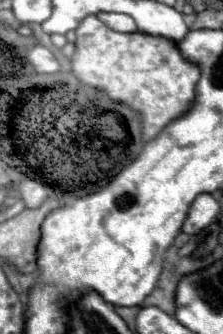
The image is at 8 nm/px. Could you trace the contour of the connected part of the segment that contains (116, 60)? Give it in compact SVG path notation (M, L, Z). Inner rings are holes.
M87 16L79 24L75 34L77 34L75 52L71 56L71 72L73 72L73 76L79 82L87 84L87 86L103 90L113 102L123 102L123 104L131 106L133 110L137 110L141 114L141 118L143 118L143 140L145 142L155 138L155 134L159 134L159 130L163 130L175 118L183 116L193 106L195 84L199 80L201 70L199 70L197 64L187 62L181 56L175 42L171 42L167 38L143 34L143 32L121 34L121 32L115 32L115 30L107 28L97 16Z

